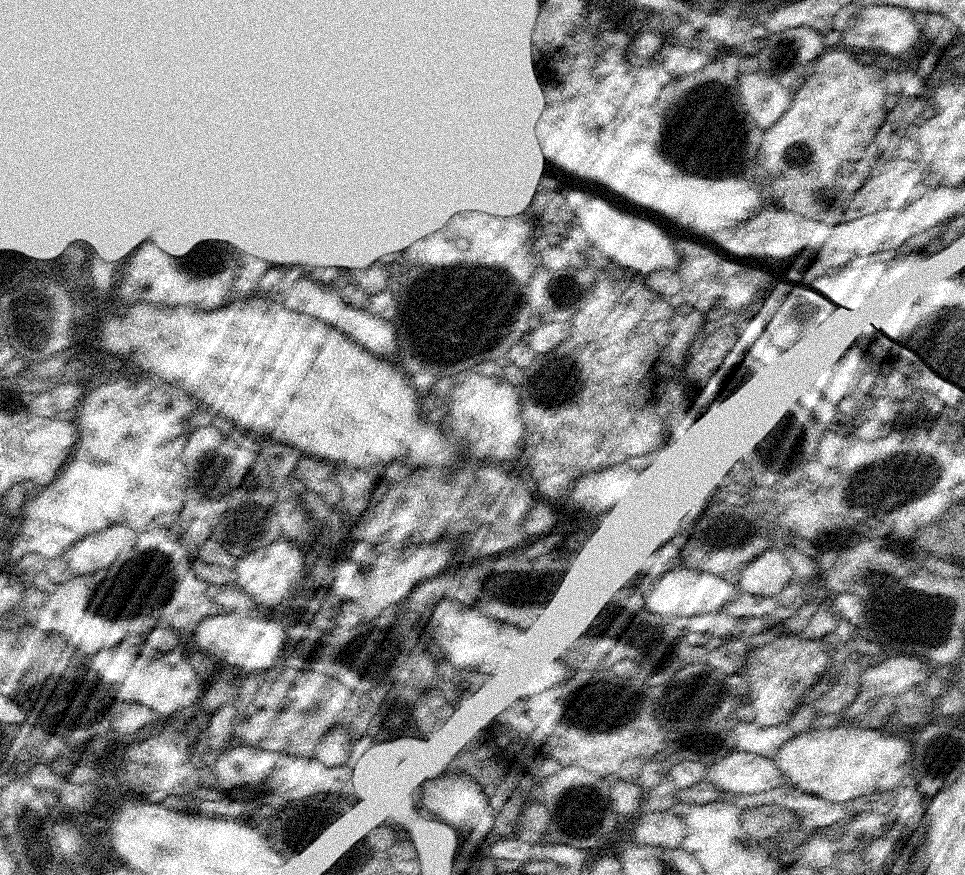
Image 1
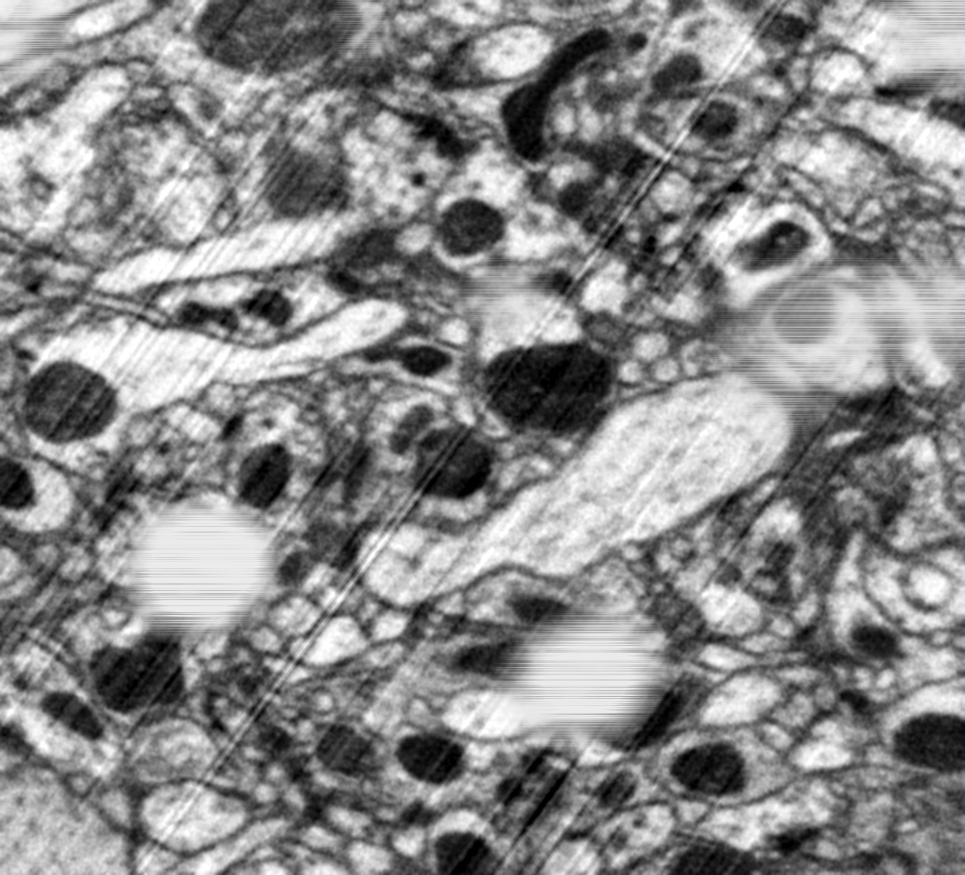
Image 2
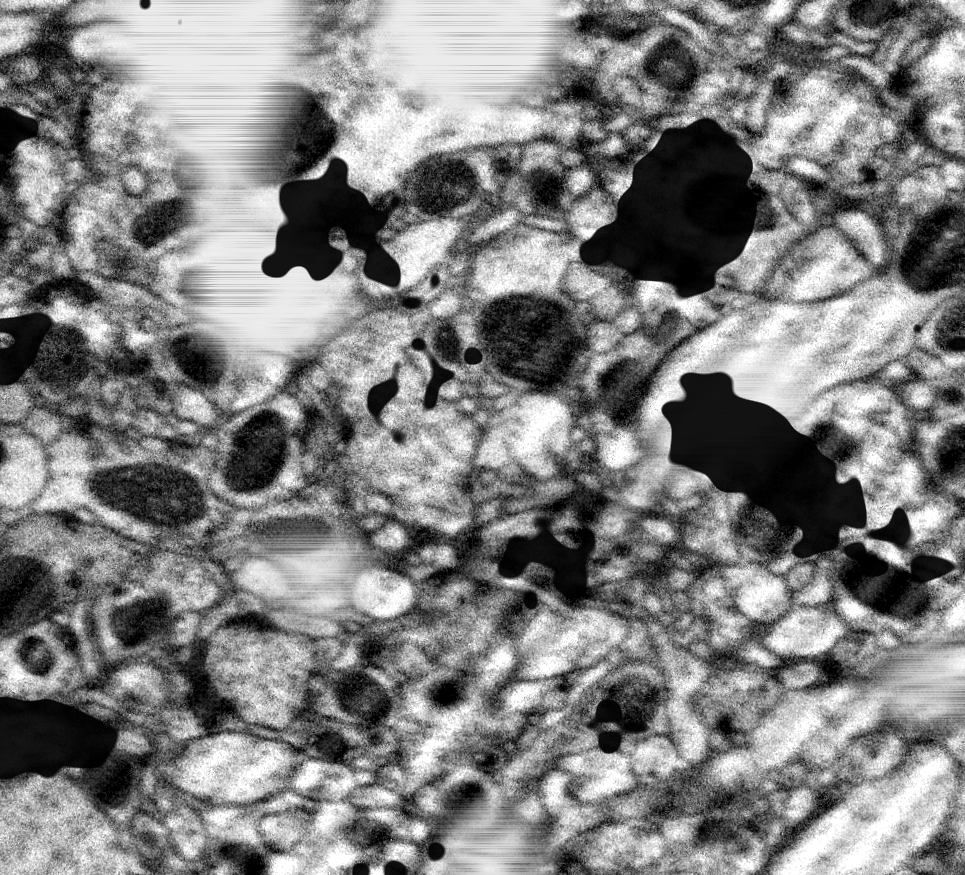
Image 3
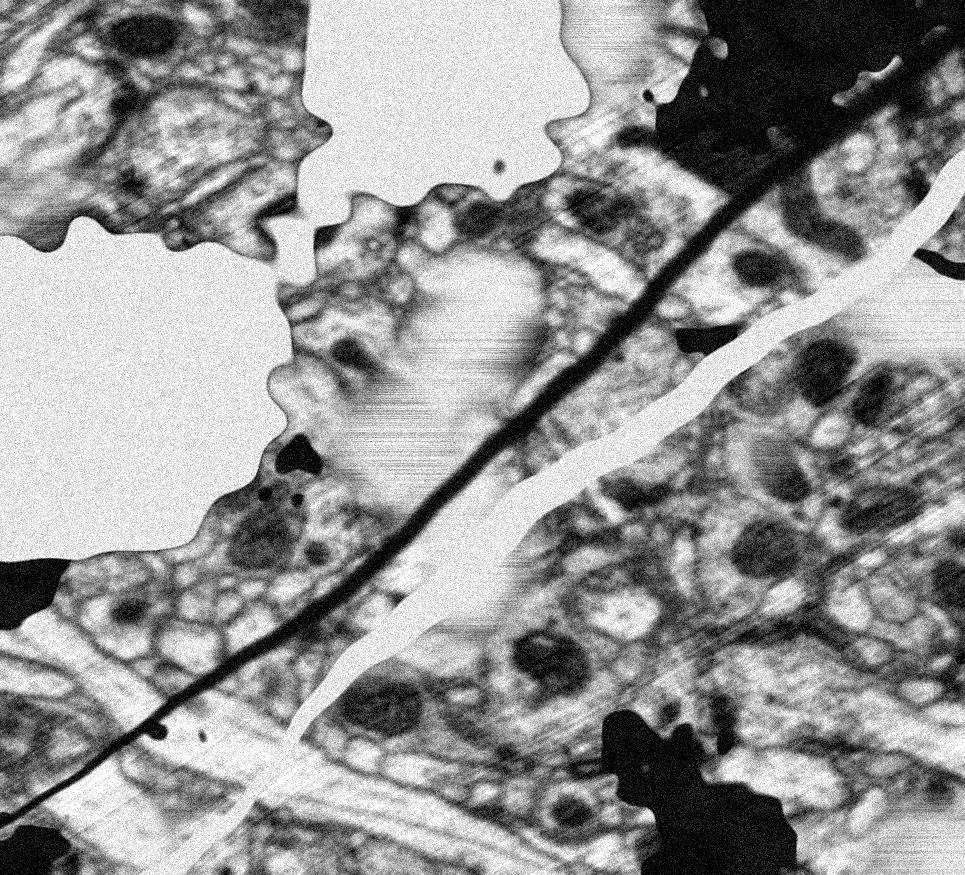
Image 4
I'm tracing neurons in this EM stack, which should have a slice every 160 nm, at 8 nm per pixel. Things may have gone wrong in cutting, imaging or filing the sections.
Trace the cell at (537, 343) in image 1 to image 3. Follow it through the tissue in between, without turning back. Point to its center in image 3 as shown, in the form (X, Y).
(447, 389)

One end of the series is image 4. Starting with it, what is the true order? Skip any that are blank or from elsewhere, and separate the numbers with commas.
4, 3, 1, 2

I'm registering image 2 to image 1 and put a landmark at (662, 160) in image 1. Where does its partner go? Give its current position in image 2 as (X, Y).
(323, 200)

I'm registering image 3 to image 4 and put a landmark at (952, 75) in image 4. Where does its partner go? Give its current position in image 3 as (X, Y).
(34, 104)

